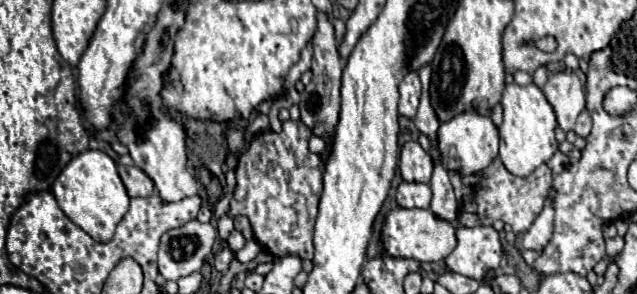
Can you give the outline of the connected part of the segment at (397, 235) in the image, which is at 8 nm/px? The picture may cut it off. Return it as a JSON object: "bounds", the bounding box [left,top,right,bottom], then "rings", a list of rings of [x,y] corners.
{"bounds":[382,207,458,263],"rings":[[[398,207],[386,215],[386,223],[384,223],[384,231],[382,231],[382,243],[384,243],[386,253],[392,257],[406,257],[406,259],[416,259],[420,263],[432,263],[432,261],[446,259],[458,241],[456,241],[454,223],[436,217],[428,209]]]}

